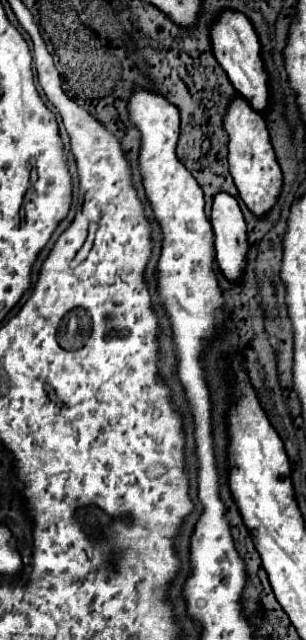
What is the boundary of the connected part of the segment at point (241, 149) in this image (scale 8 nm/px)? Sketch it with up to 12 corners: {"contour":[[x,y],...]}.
{"contour":[[235,97],[225,115],[229,171],[263,219],[283,175],[265,119]]}

